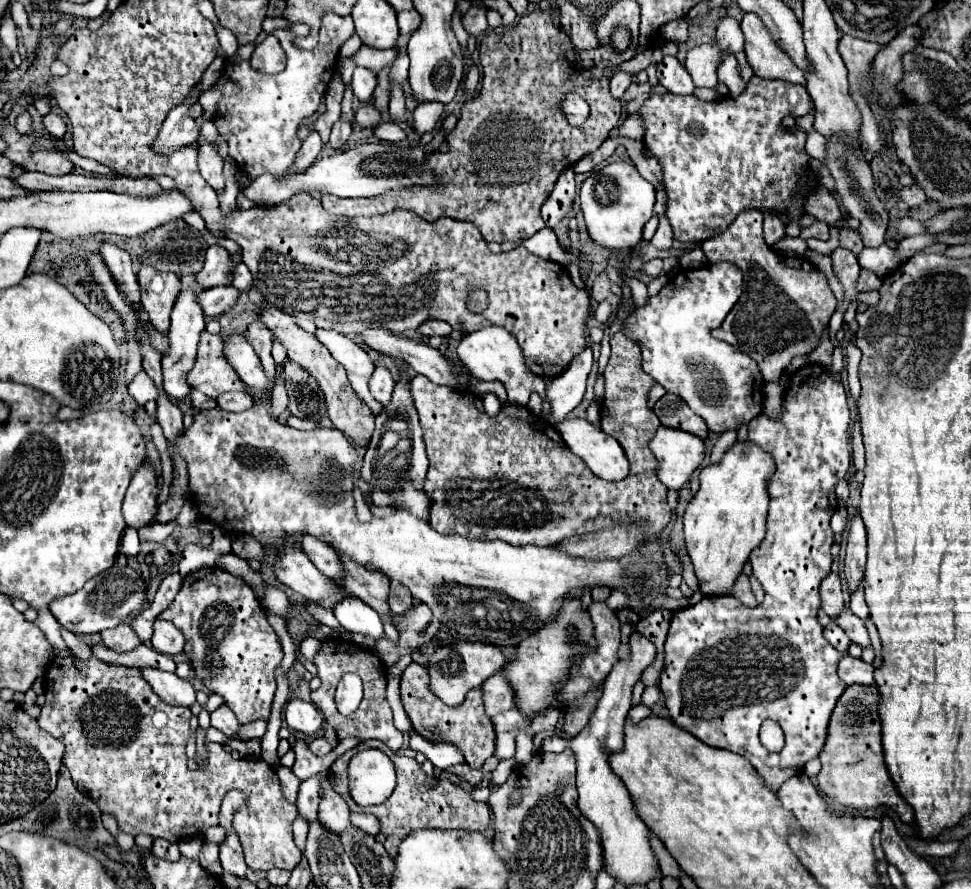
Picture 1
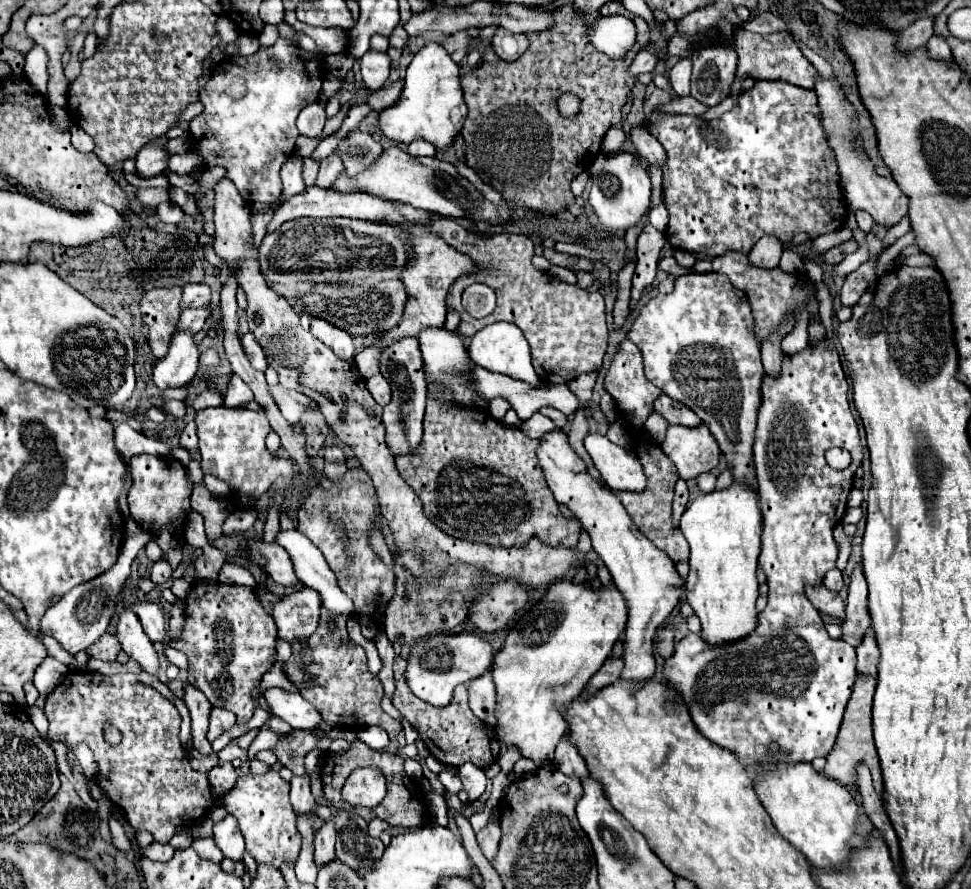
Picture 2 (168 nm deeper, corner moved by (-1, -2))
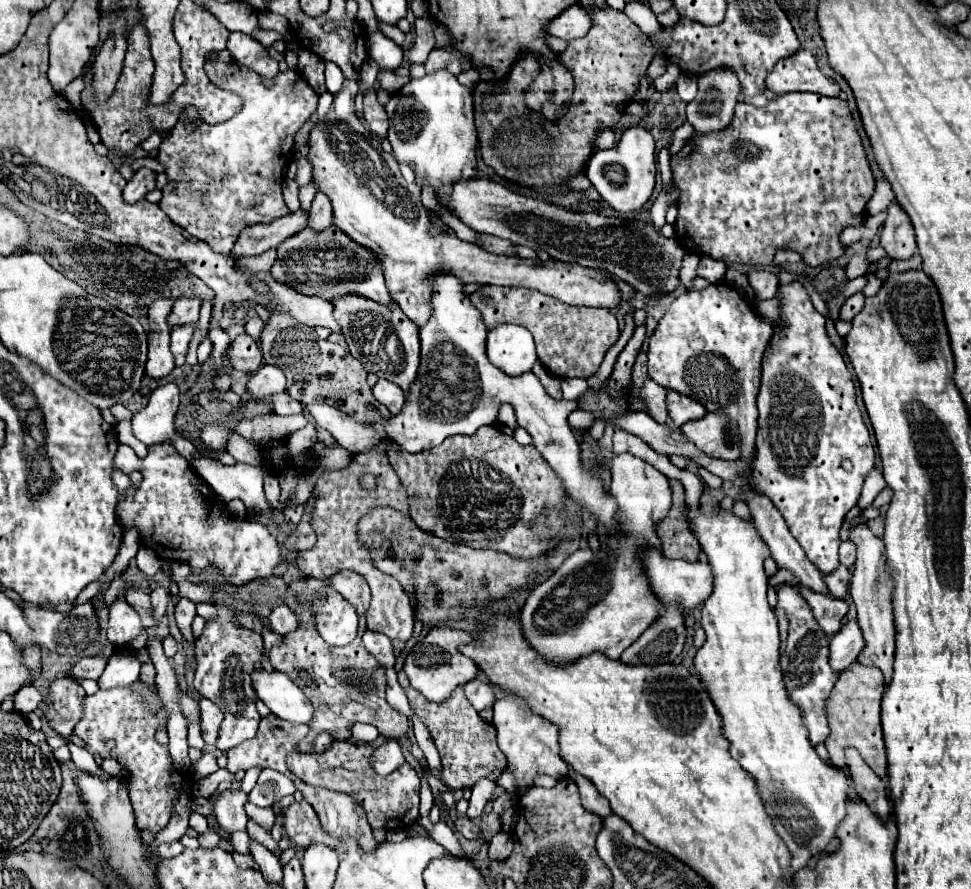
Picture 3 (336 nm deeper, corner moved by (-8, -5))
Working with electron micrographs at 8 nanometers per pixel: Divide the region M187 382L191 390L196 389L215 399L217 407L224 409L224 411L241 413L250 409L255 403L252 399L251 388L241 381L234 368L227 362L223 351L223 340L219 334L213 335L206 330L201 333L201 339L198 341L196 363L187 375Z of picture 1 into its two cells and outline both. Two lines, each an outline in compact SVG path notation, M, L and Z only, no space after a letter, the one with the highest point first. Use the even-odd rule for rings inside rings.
M206 330L198 341L196 363L187 375L187 382L191 390L201 391L212 399L227 391L252 392L227 362L221 335L213 335Z
M236 390L224 392L215 400L217 407L220 407L220 409L241 413L254 405L255 402L252 397L252 392L247 392L247 390Z

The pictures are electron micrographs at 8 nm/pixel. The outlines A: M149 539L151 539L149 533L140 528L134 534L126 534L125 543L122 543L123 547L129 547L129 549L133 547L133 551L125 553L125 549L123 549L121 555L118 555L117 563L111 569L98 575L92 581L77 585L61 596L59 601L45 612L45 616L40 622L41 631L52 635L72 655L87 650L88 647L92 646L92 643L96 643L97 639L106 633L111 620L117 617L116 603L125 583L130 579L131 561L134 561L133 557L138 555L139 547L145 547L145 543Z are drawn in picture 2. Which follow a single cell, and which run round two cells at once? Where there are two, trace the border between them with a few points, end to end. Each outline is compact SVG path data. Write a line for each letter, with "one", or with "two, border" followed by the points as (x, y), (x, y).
A: one

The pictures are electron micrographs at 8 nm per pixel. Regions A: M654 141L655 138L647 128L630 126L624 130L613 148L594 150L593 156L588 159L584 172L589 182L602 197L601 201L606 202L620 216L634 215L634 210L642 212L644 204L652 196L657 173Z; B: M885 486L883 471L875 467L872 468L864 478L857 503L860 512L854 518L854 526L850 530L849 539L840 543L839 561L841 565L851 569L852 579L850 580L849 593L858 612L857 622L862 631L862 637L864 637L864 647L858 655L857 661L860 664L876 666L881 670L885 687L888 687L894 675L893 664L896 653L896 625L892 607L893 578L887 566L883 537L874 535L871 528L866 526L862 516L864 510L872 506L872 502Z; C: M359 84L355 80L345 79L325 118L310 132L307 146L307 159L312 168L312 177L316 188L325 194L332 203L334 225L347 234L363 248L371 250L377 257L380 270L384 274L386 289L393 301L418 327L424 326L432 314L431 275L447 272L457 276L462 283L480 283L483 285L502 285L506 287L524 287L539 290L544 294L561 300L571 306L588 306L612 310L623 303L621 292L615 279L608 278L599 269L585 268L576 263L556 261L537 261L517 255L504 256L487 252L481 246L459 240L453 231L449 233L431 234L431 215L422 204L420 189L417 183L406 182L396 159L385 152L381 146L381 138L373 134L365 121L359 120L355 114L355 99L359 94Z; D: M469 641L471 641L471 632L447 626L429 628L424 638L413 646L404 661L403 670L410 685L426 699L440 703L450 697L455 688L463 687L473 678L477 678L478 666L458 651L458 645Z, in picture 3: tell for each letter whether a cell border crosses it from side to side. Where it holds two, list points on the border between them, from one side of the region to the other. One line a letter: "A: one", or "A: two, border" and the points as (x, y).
A: one
B: two, border (849, 538), (856, 550), (856, 559), (851, 570)
C: one
D: one

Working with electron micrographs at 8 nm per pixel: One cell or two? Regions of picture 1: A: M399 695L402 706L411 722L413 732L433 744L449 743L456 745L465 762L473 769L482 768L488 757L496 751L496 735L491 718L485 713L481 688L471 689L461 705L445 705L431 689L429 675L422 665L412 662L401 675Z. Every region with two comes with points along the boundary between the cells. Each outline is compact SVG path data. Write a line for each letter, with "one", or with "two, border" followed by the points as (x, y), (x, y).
A: one

